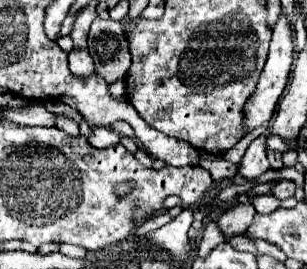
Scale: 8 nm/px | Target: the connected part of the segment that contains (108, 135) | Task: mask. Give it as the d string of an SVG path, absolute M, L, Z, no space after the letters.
M94 127L88 135L88 143L96 149L106 149L108 145L114 145L118 141L120 141L120 137L108 127Z

